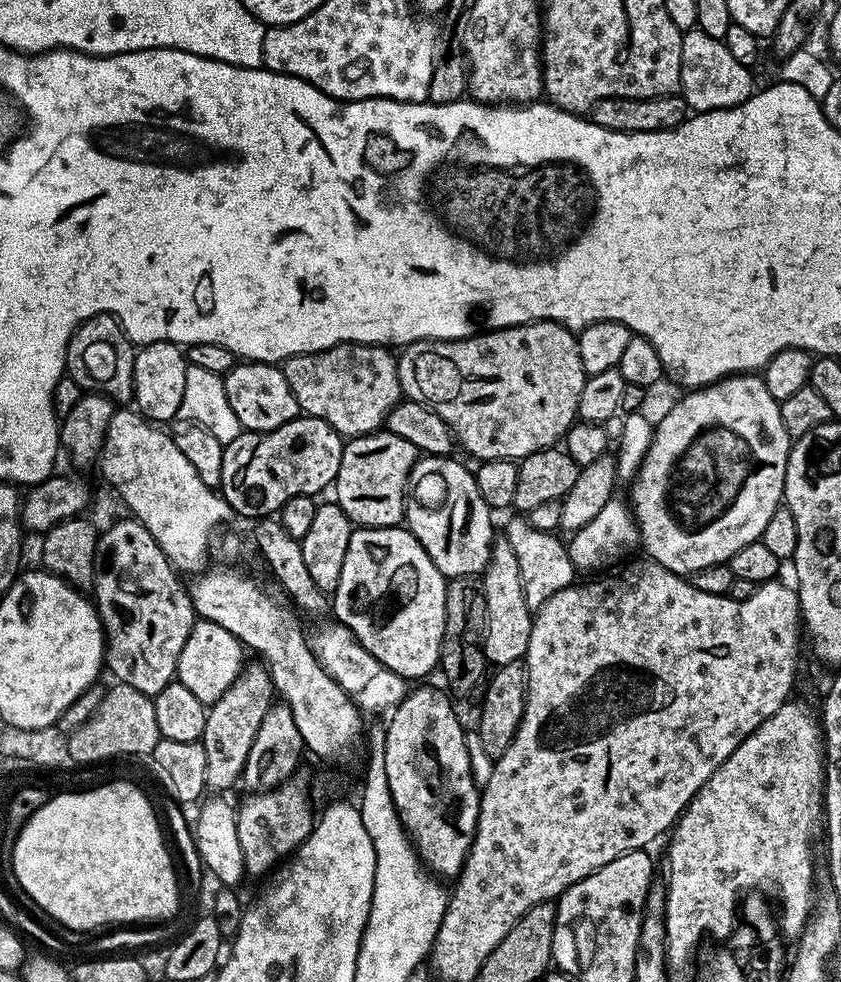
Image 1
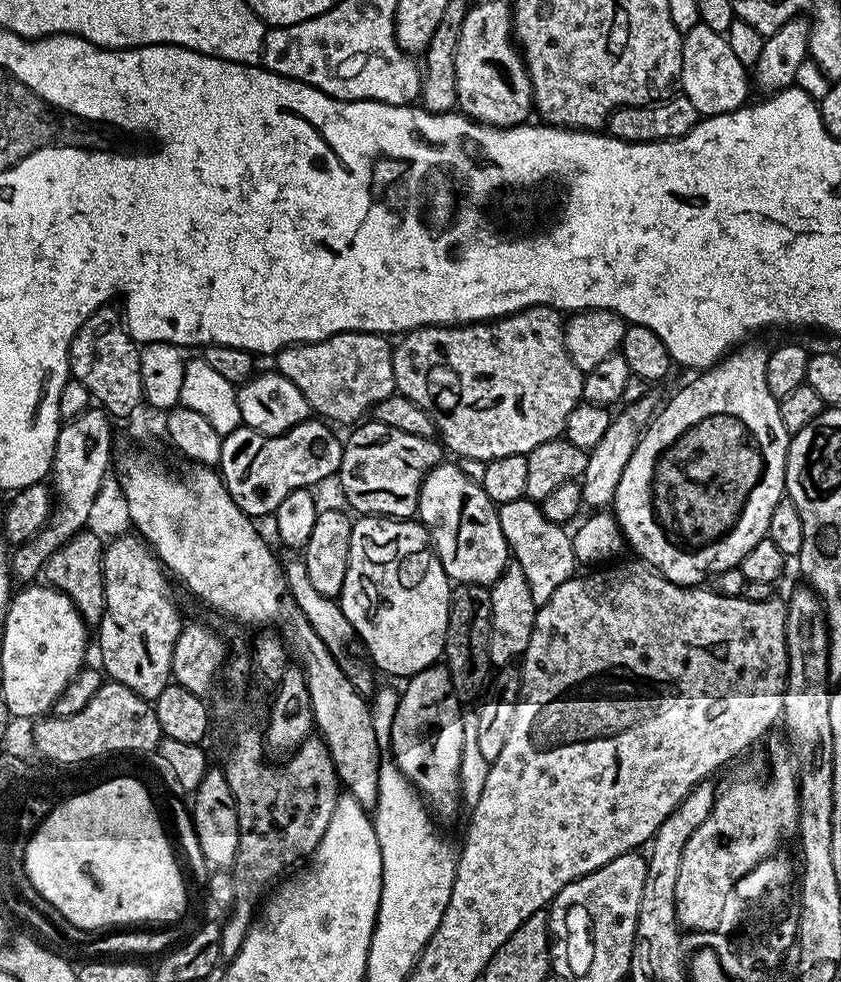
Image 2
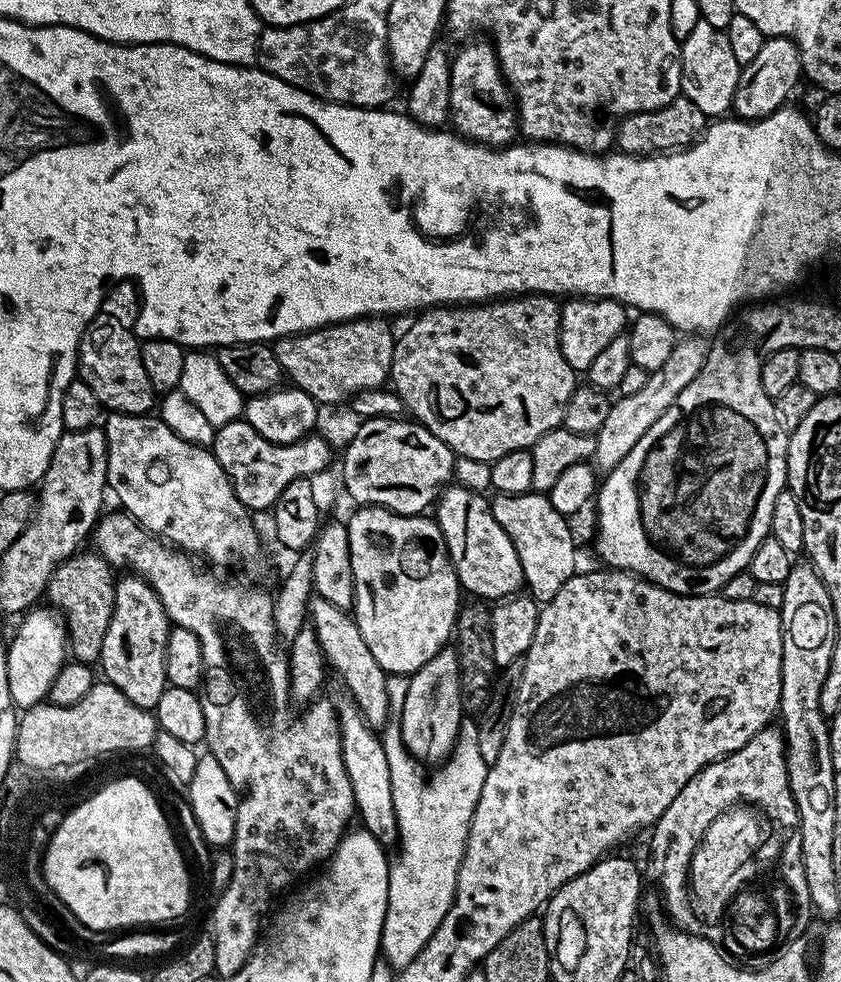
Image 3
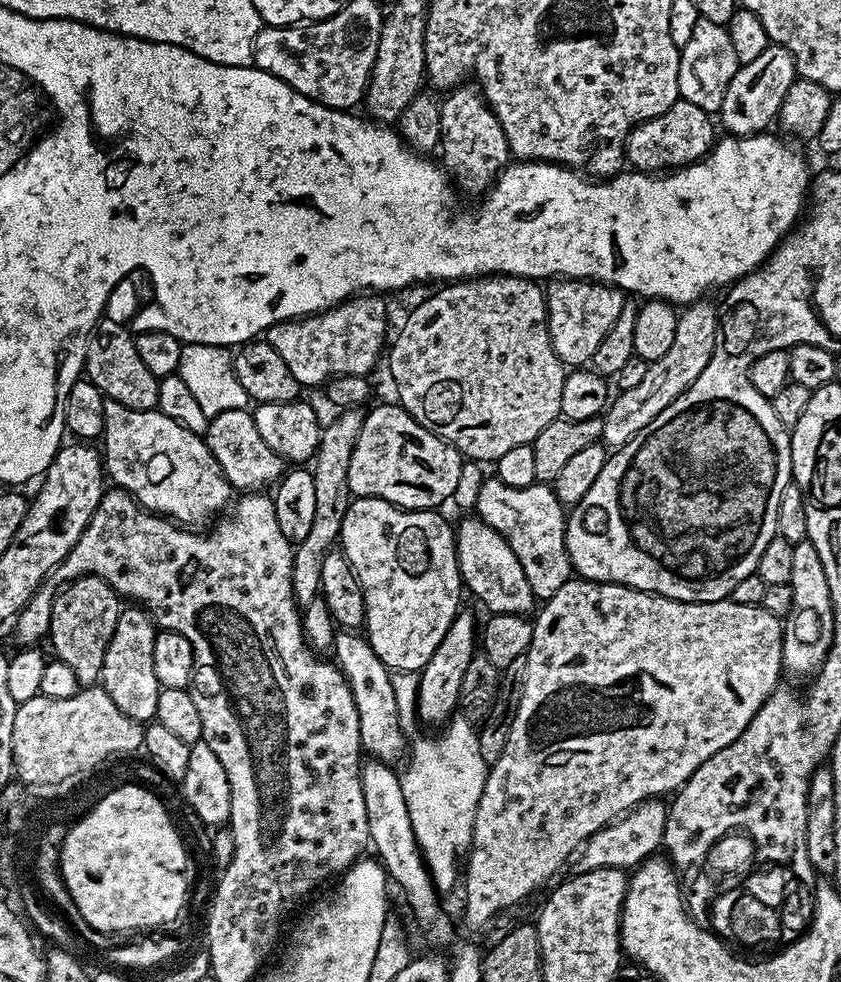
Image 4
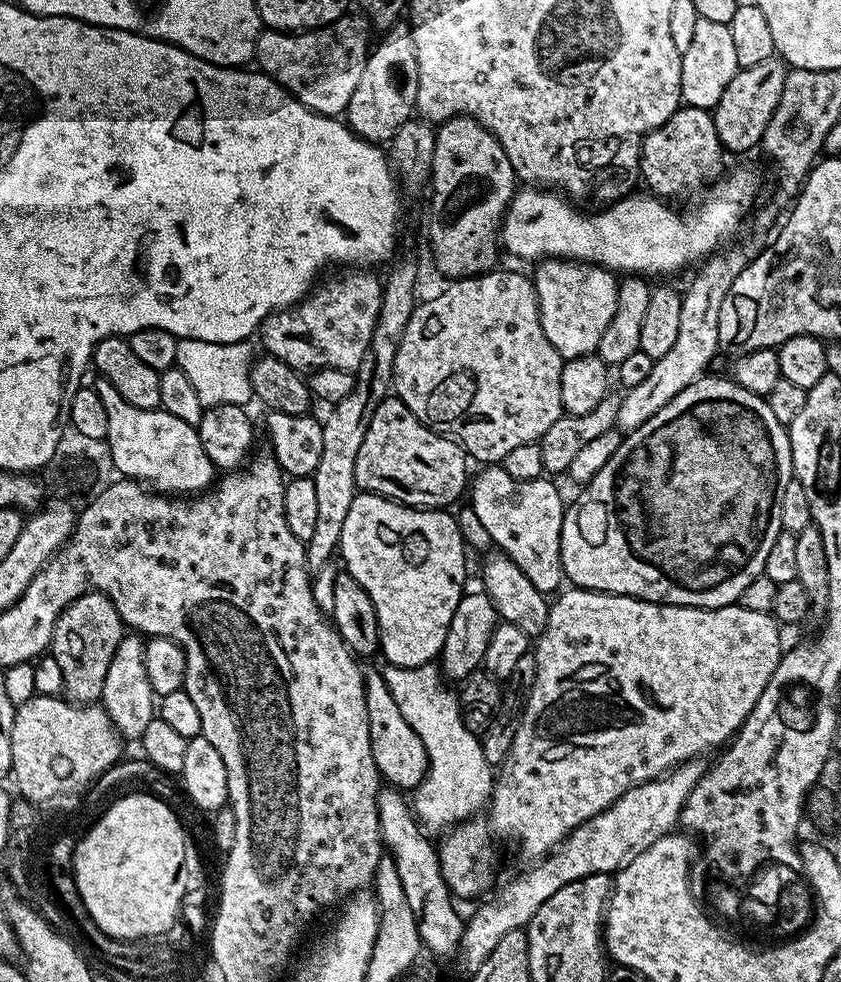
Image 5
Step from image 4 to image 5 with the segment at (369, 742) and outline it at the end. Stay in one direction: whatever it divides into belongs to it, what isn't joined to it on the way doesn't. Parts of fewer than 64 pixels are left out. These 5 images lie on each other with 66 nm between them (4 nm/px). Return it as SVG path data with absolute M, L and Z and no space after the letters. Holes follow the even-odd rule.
M379 671L364 672L364 689L366 690L366 712L370 718L372 757L381 777L397 790L419 788L425 774L428 773L428 755L426 746L422 746L422 738L418 738L418 734L414 734L406 718L402 718L398 710L398 702L394 702L383 675Z

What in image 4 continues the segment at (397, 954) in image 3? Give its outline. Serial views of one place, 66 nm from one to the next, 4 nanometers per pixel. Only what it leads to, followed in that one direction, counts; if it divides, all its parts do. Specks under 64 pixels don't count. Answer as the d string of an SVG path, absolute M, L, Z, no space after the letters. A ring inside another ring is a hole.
M462 714L453 715L452 719L447 724L443 725L442 730L437 736L420 736L416 741L411 741L410 755L407 757L406 765L408 769L402 772L400 776L400 785L402 786L402 798L406 798L406 810L410 810L410 826L414 830L414 838L418 842L420 847L420 853L424 856L424 862L428 865L428 872L432 875L432 880L437 886L437 889L441 893L447 894L452 887L457 887L458 884L458 864L456 868L456 859L461 859L462 853L472 843L472 831L474 830L474 818L476 817L476 811L478 810L478 802L482 798L482 790L484 789L484 783L488 777L489 765L482 758L482 750L480 749L480 737L477 729L472 725L467 718Z

